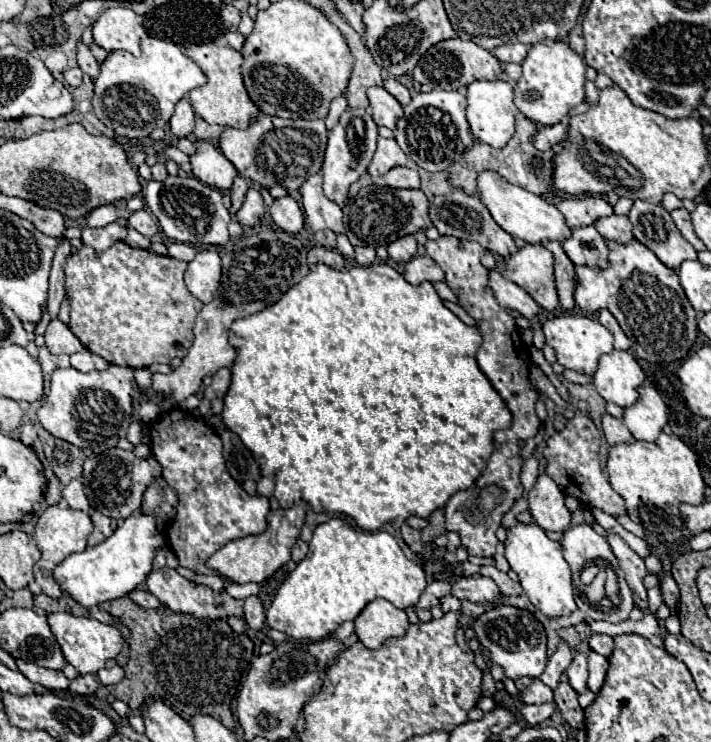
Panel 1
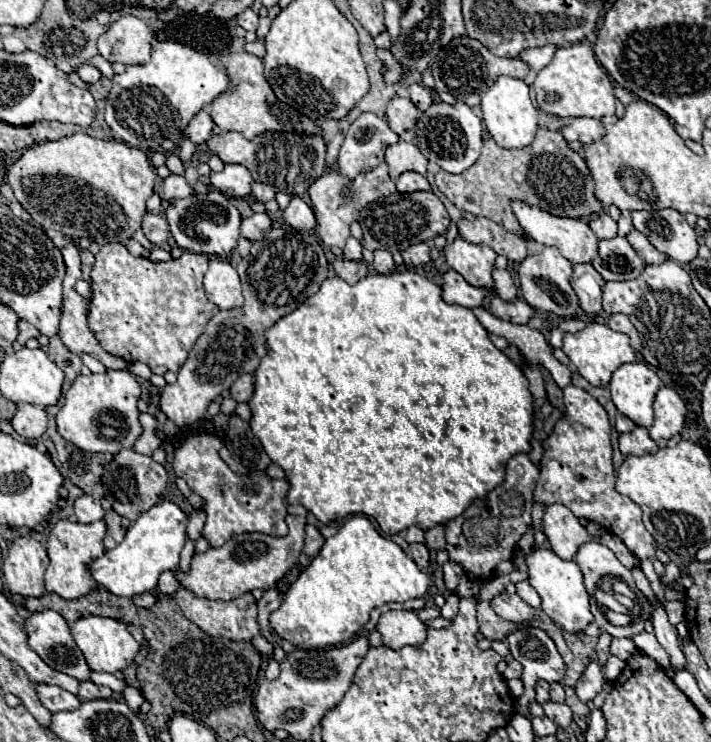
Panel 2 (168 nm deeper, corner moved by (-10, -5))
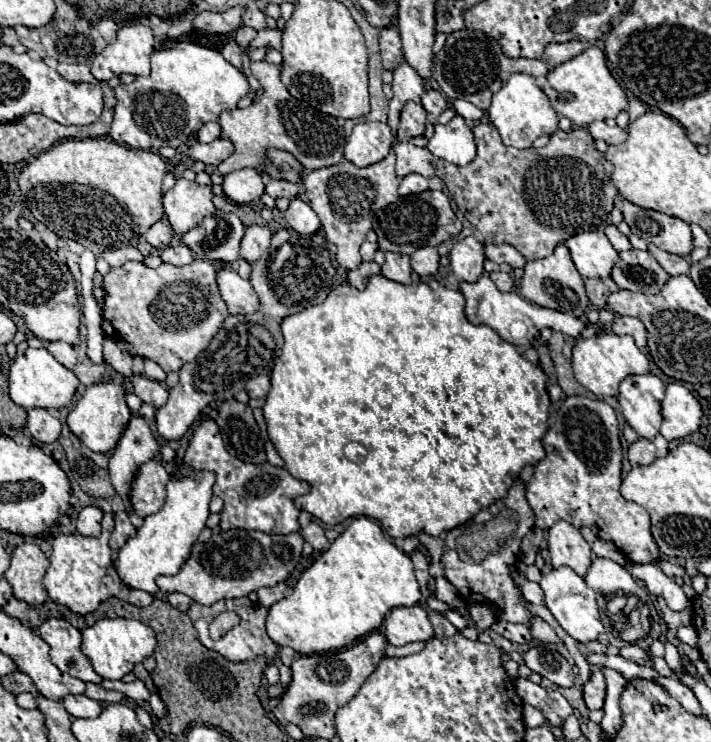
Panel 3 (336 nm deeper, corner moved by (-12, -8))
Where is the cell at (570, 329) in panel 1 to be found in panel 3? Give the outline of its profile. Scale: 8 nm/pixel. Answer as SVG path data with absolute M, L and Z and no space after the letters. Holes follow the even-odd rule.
M604 332L596 338L588 340L578 340L574 350L572 350L572 368L576 380L594 392L598 398L606 396L616 396L618 394L618 384L630 376L630 374L648 374L650 364L648 358L638 350L634 344L632 336L616 336L614 332Z

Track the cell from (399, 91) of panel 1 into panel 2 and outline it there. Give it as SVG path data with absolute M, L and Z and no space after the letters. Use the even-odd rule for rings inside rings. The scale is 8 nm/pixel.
M410 83L408 85L408 95L412 99L412 103L420 109L420 111L426 111L430 105L432 105L432 93L430 89L418 85L418 83Z

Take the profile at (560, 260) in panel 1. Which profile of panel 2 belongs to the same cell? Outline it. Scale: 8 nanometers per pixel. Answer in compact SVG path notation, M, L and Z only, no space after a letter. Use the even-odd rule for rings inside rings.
M574 265L574 275L572 275L572 287L580 299L580 307L596 315L602 311L602 287L604 279L592 265Z

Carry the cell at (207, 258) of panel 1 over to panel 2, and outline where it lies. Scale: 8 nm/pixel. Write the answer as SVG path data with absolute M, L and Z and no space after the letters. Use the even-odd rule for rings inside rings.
M218 257L210 259L210 267L204 275L204 287L208 299L220 309L234 309L244 305L240 277L228 261L222 261Z

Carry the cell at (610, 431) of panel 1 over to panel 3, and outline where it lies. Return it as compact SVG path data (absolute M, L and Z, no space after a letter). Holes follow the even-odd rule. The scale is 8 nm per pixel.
M638 438L634 444L630 444L628 448L628 460L632 466L638 466L638 464L650 464L658 458L656 454L656 448L650 440L646 438Z

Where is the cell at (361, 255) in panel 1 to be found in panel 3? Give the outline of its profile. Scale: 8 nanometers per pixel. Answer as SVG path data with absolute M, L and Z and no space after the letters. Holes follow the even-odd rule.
M386 252L386 264L382 266L382 274L388 280L400 282L400 284L410 284L410 258L406 254L394 254L394 252Z

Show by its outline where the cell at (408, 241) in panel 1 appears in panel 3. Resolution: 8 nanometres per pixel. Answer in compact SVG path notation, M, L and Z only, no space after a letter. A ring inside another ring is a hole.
M424 246L424 248L418 248L416 252L410 254L412 270L416 274L420 274L422 278L434 276L438 272L438 260L440 260L440 256L434 246Z

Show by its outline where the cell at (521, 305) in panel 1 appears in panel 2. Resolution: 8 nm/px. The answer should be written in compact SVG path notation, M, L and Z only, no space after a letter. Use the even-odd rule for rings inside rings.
M494 269L492 277L494 277L494 289L500 299L514 301L514 297L518 297L518 287L516 287L512 275L508 273L508 269Z

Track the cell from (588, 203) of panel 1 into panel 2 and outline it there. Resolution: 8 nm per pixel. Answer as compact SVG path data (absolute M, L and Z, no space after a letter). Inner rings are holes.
M606 213L598 215L598 217L592 219L588 225L590 225L590 229L598 235L598 239L612 239L612 237L616 237L616 231L618 231L616 221L614 221L610 215L606 215Z

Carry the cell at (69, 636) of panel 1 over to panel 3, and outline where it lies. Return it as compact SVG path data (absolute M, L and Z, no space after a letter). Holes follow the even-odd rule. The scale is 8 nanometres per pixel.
M102 618L94 626L82 630L82 652L92 662L92 668L98 676L120 680L124 674L132 672L136 664L140 664L146 656L152 656L156 646L156 634L152 628L138 620L126 618Z

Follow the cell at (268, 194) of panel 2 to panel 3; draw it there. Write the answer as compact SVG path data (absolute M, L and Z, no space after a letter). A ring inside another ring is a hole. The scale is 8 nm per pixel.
M266 180L264 192L272 198L294 198L302 192L302 184L292 184L286 180Z

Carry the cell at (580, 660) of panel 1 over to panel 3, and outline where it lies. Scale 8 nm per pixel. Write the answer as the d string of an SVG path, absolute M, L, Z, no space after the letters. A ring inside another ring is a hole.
M594 670L590 680L582 686L582 692L584 692L584 702L590 710L596 710L596 708L602 708L604 706L604 692L606 692L606 684L604 684L604 674L602 670Z

